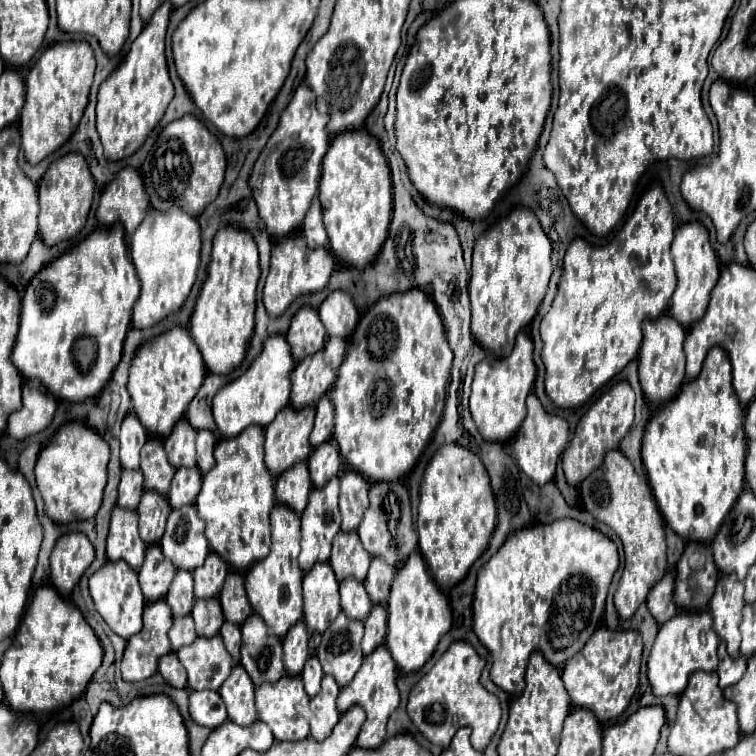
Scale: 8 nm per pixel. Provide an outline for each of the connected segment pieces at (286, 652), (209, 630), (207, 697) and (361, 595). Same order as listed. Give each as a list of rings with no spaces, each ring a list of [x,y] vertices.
[[[299,620],[283,638],[283,662],[287,674],[301,674],[307,658],[309,658],[309,632],[305,620]]]
[[[217,598],[195,600],[195,606],[193,606],[191,616],[193,616],[193,620],[195,620],[197,634],[199,634],[199,636],[207,636],[207,638],[219,634],[219,628],[221,628],[223,622],[225,622]]]
[[[193,690],[189,694],[189,714],[195,724],[207,726],[207,728],[217,728],[219,724],[223,724],[227,720],[225,704],[223,704],[221,696],[217,696],[217,694],[219,692],[213,692],[213,690],[199,690],[199,692]]]
[[[347,578],[339,582],[341,594],[341,608],[347,616],[355,620],[365,620],[367,612],[371,610],[371,600],[365,592],[365,584],[357,578]]]

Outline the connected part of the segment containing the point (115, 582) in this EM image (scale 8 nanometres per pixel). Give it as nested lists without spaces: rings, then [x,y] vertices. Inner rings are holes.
[[[125,560],[117,562],[107,562],[103,568],[99,568],[91,578],[89,578],[89,590],[91,598],[95,602],[95,610],[101,614],[101,618],[107,622],[107,626],[117,634],[129,640],[141,630],[141,614],[145,608],[145,598],[141,594],[139,582],[137,582],[137,572],[125,564]]]

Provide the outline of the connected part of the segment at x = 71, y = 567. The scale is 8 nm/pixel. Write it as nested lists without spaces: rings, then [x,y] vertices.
[[[69,532],[57,540],[51,552],[51,582],[63,598],[69,598],[73,586],[91,566],[93,558],[93,544],[83,532]]]

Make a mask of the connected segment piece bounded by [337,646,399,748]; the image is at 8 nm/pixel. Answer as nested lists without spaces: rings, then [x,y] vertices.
[[[379,646],[379,648],[375,648],[375,652],[371,652],[371,656],[363,658],[363,666],[355,674],[355,678],[347,686],[341,688],[339,698],[337,698],[339,712],[345,712],[353,704],[359,704],[367,714],[365,724],[363,724],[359,738],[357,738],[357,746],[377,748],[385,740],[385,724],[387,724],[391,712],[395,712],[395,708],[399,706],[399,690],[395,686],[395,680],[397,680],[395,660],[391,658],[391,652],[387,652],[385,646]]]

